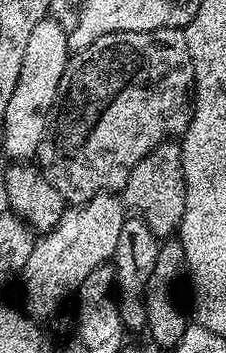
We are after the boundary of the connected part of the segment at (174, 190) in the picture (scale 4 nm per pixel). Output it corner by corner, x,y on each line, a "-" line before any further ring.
174,140
161,142
141,163
129,171
129,179
121,191
121,200
134,216
140,217
160,239
167,239
178,230
185,215
185,171
183,151

